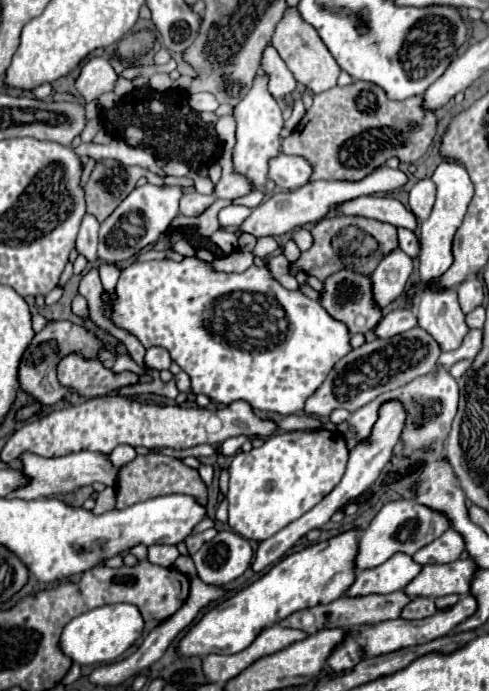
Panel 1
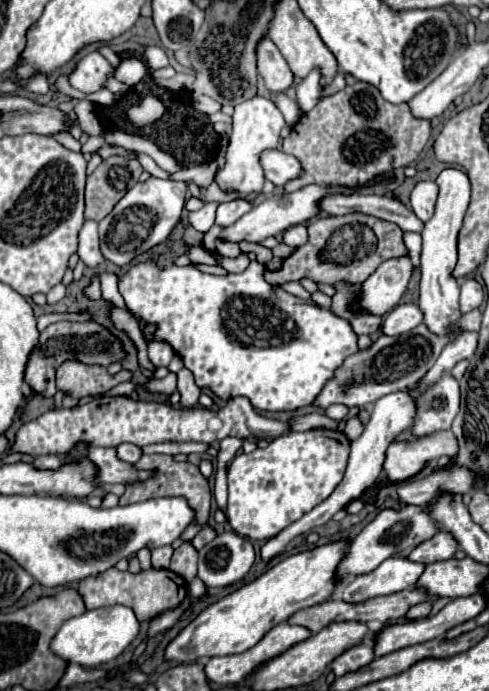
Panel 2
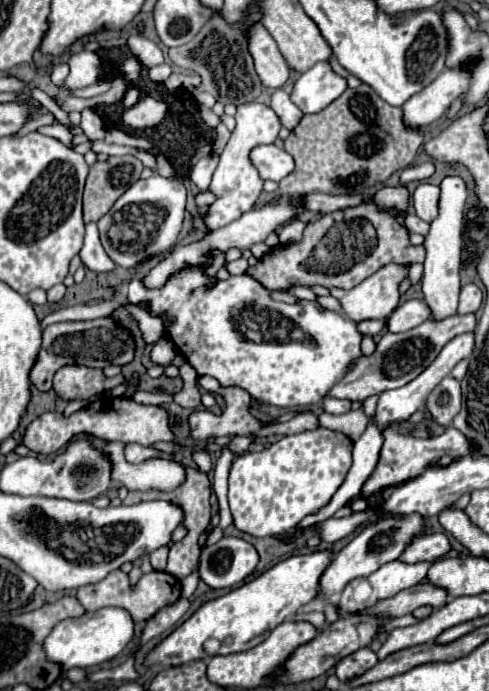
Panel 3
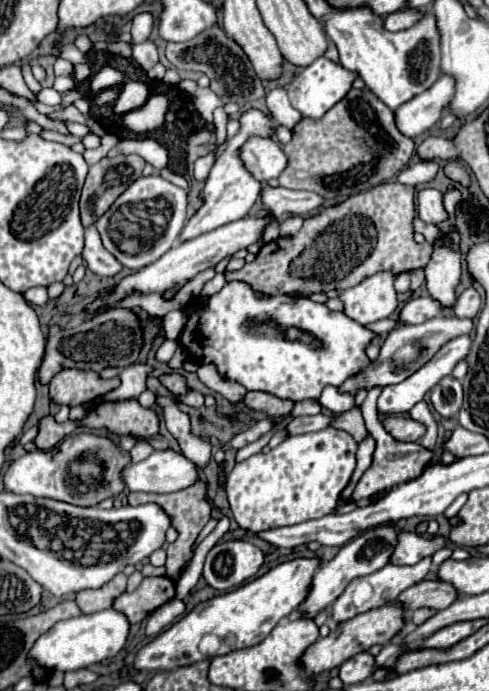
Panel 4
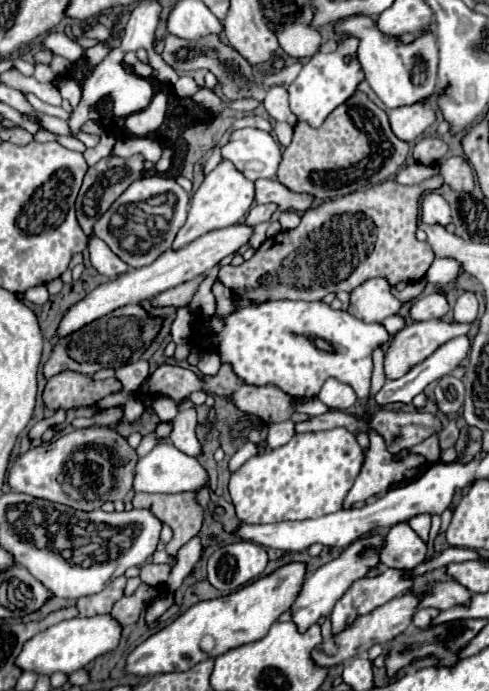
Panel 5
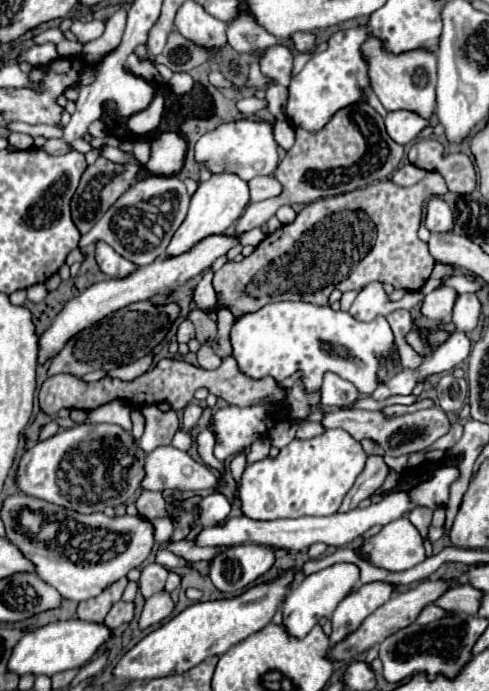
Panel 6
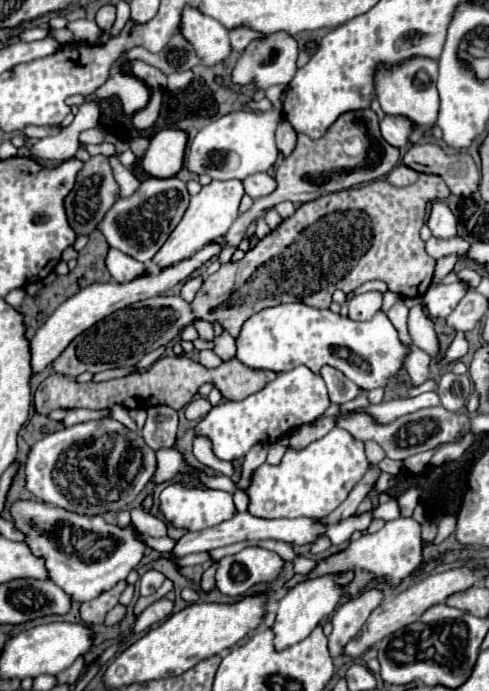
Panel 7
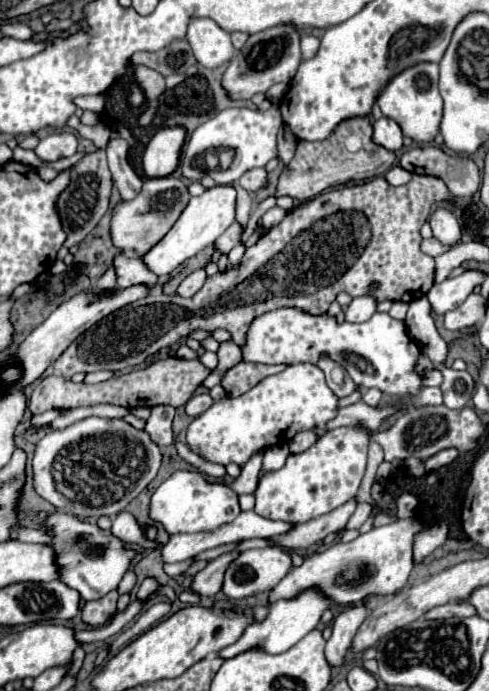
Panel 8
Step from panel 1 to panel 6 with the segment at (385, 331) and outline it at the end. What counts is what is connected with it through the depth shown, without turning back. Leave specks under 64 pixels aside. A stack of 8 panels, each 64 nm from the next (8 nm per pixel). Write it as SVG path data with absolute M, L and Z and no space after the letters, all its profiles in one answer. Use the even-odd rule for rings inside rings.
M450 286L432 290L424 298L424 302L420 306L420 314L424 318L430 318L430 320L448 320L450 314L452 314L454 298L456 298L456 290L450 288Z

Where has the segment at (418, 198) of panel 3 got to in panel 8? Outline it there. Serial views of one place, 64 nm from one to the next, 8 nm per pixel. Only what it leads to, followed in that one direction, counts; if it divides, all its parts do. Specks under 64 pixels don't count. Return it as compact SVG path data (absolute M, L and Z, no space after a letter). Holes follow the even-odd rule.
M438 208L430 216L430 226L434 236L444 244L458 244L460 242L460 224L454 214L446 208Z

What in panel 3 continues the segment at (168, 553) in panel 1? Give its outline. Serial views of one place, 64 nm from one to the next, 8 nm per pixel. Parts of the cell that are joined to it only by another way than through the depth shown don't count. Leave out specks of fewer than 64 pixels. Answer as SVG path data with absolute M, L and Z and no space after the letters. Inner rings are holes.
M162 546L162 548L158 548L158 550L154 550L152 554L150 554L150 562L152 562L152 568L154 570L164 570L166 568L166 560L168 560L168 546Z

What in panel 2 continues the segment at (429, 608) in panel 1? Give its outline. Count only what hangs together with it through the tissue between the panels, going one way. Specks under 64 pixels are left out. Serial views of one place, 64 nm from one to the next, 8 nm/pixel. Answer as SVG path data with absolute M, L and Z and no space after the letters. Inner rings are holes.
M420 602L420 604L412 606L412 608L406 612L406 618L412 618L412 620L416 620L416 618L426 618L426 616L430 614L430 610L432 610L432 602Z

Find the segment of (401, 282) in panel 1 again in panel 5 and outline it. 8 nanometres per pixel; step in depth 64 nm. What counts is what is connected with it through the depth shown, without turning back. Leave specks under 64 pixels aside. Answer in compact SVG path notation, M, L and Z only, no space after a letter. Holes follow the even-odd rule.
M370 278L350 292L348 314L372 324L396 314L400 302L390 292L390 282L386 278Z

